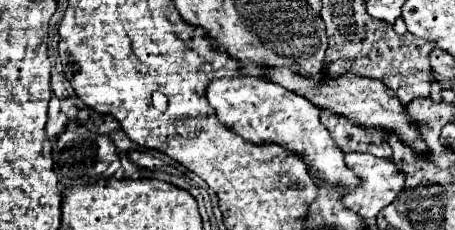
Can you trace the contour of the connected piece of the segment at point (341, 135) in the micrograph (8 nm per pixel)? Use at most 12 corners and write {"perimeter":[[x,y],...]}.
{"perimeter":[[322,110],[320,120],[340,150],[354,140],[384,140],[384,132],[358,128]]}

